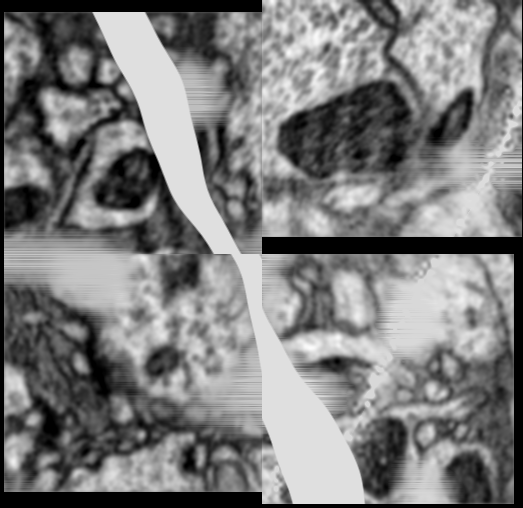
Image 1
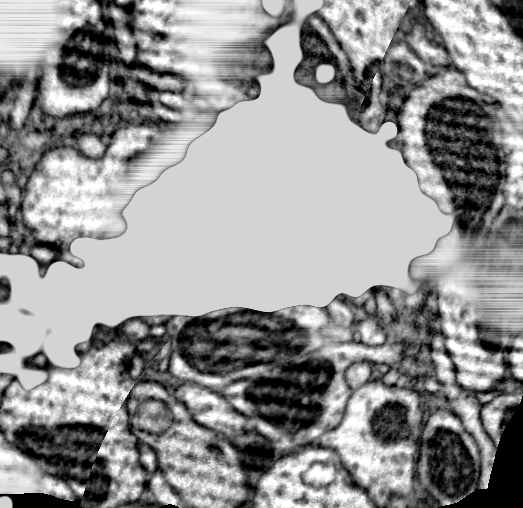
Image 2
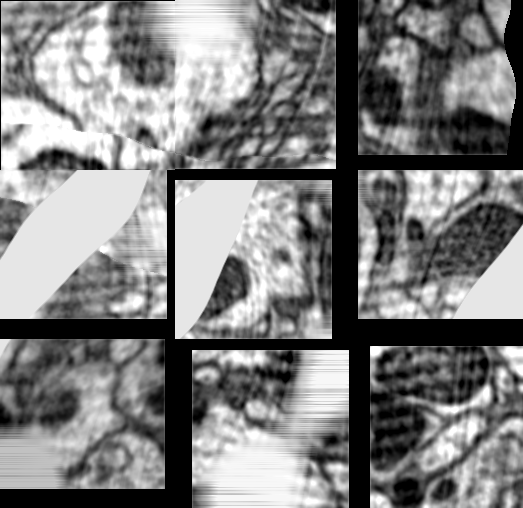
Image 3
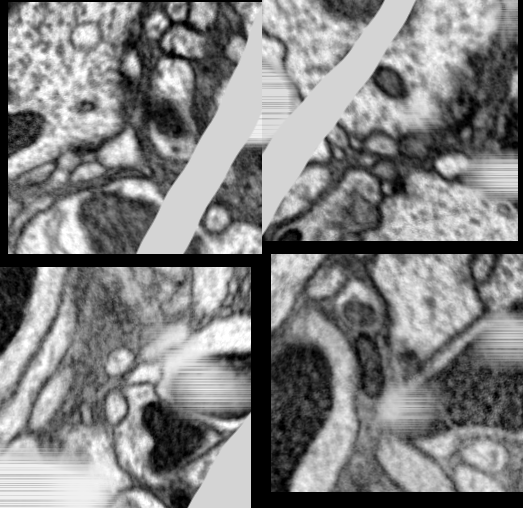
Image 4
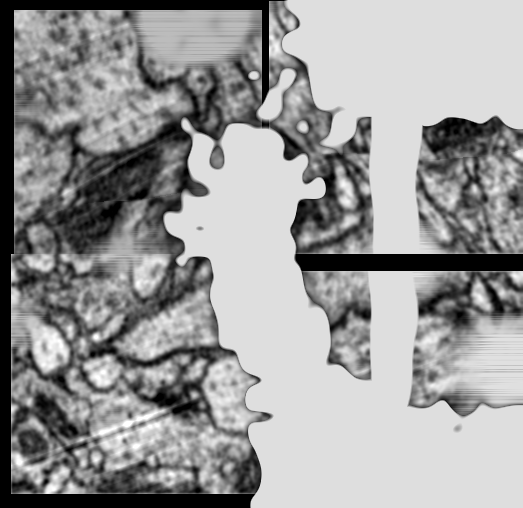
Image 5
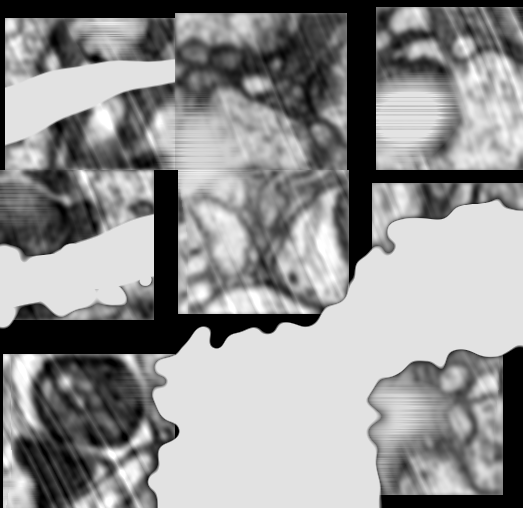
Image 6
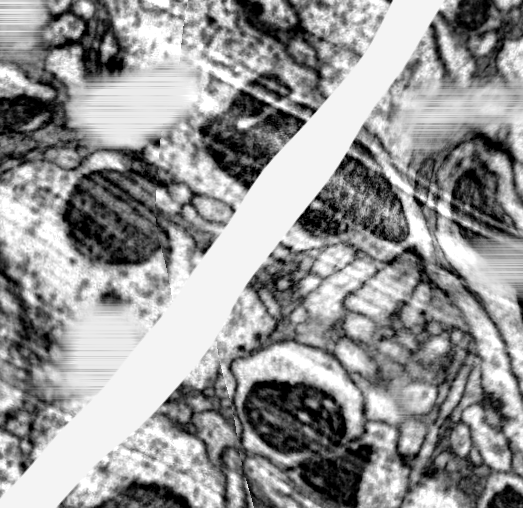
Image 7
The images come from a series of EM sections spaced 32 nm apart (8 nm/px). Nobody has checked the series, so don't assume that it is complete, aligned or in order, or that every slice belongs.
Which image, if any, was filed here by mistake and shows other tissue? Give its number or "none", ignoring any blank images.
5

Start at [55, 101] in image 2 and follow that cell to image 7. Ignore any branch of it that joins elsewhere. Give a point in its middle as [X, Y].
[66, 63]

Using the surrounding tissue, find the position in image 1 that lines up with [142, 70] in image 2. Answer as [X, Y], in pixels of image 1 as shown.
[220, 177]

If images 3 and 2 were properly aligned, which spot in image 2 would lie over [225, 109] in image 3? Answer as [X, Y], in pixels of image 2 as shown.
[41, 239]

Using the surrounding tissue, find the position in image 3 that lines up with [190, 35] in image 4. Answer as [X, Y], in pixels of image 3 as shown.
[424, 14]

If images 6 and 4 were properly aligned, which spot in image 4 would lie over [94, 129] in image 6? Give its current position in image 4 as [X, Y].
[165, 90]

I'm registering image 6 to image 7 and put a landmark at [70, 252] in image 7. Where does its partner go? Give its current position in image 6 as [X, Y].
[454, 158]

